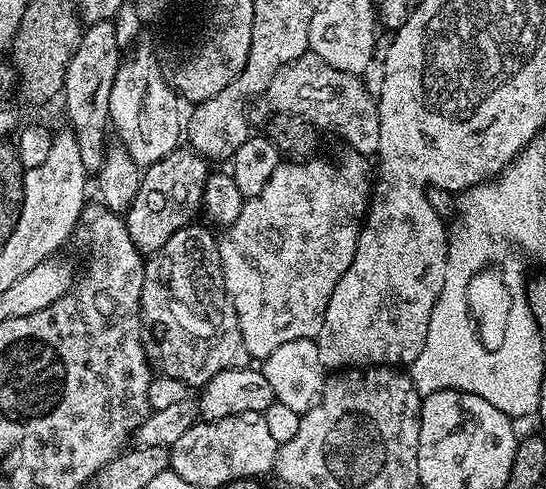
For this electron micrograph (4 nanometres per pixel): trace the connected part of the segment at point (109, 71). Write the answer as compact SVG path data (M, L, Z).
M112 20L98 22L97 24L87 25L83 29L78 46L72 55L70 66L66 70L66 78L64 79L64 91L62 93L62 101L64 100L64 108L68 111L68 120L70 130L75 133L78 142L78 150L82 154L82 166L85 173L97 174L102 170L104 160L104 151L106 147L106 139L104 135L110 132L110 123L108 111L110 110L110 90L111 84L114 82L116 71L119 69L122 61L122 45L116 37L116 25Z

